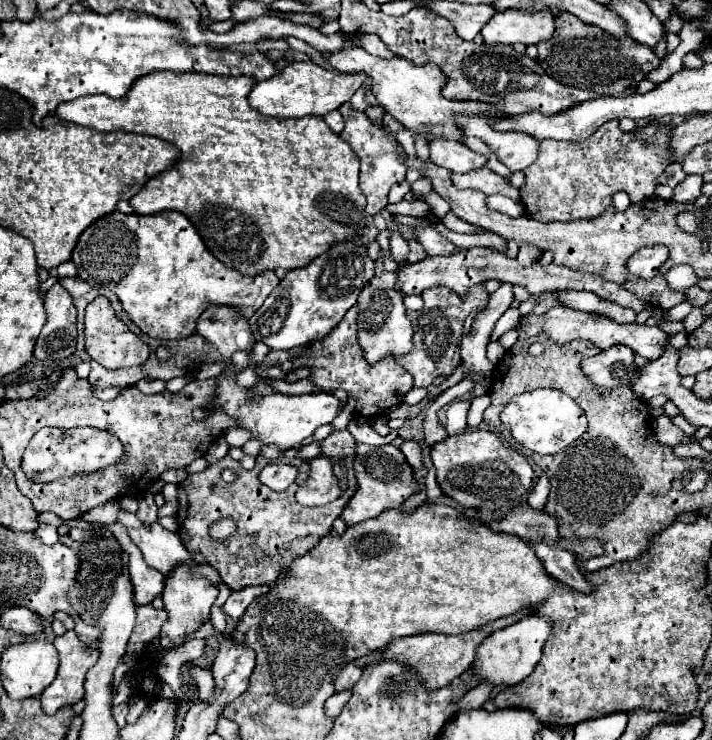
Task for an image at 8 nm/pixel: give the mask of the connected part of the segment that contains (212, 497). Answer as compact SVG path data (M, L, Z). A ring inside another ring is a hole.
M333 431L329 437L321 441L321 449L323 449L321 453L331 459L337 459L341 467L347 467L347 473L351 479L349 489L337 499L337 505L303 507L295 501L295 489L307 479L307 473L309 473L309 461L297 459L297 457L289 459L289 465L299 467L299 477L285 491L273 491L261 485L257 475L267 463L271 463L261 455L257 455L257 463L251 471L245 471L239 465L239 461L233 461L227 455L219 463L209 465L205 471L187 475L187 479L177 485L177 499L179 499L177 521L179 521L179 531L185 533L185 547L191 553L201 553L205 561L221 573L227 587L233 591L239 591L249 585L275 583L281 569L293 563L293 559L311 551L321 537L331 533L333 521L341 515L341 511L345 509L345 503L357 491L357 479L353 477L353 471L351 471L353 459L355 459L355 447L357 443L349 431ZM223 469L231 469L237 473L237 479L233 485L223 485L223 479L221 479ZM223 517L229 517L237 523L237 533L231 535L227 541L217 541L209 535L209 527Z

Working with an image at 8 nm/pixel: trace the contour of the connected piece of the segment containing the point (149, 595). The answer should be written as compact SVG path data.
M119 523L107 525L107 531L111 531L121 541L123 551L129 553L129 573L131 573L131 581L135 585L135 603L137 605L149 605L155 597L159 597L163 593L165 575L151 569L143 561L141 551L137 551L137 547L127 539L127 533Z

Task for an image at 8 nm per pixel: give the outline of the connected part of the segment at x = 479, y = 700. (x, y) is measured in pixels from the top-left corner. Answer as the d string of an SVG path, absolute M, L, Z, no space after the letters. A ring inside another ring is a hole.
M479 683L475 689L471 689L463 699L461 703L457 703L459 711L471 711L471 709L481 709L481 705L489 699L491 695L491 685L489 683Z

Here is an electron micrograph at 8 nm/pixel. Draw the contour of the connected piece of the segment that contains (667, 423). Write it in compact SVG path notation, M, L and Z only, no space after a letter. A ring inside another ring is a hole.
M661 415L661 417L655 419L655 423L653 423L653 431L655 431L659 443L669 445L669 447L681 443L683 437L685 437L685 433L683 433L679 427L675 427L667 415Z

